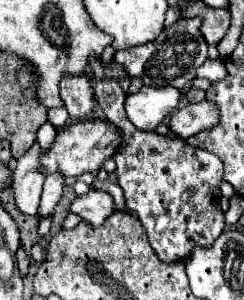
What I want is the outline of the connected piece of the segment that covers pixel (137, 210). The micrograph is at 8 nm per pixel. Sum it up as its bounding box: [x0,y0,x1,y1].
[93,81,225,263]

